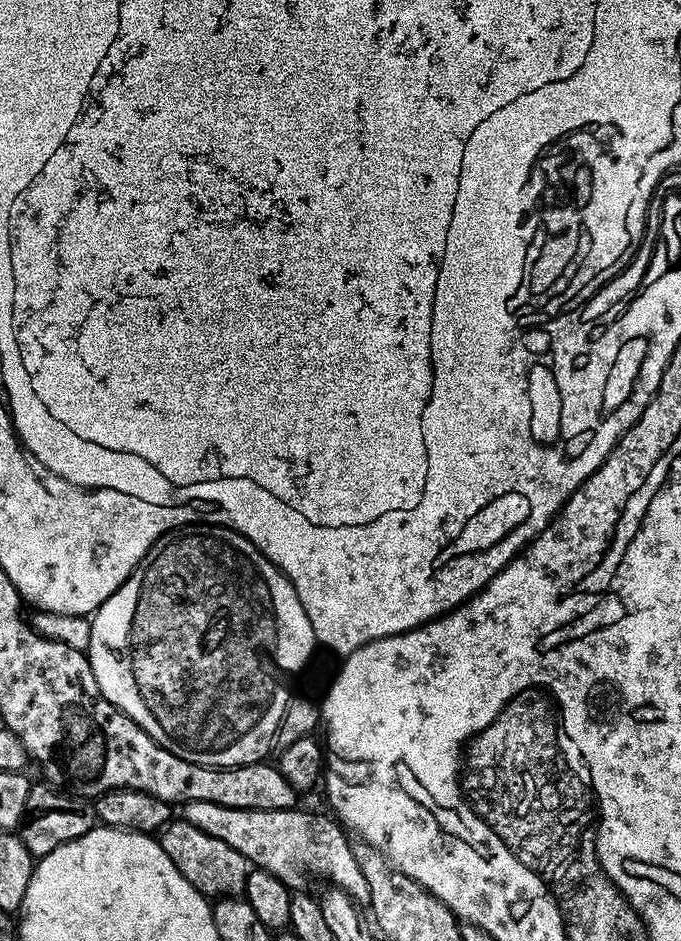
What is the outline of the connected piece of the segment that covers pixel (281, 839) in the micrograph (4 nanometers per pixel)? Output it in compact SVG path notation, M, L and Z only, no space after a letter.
M188 802L183 805L182 819L198 826L202 834L210 834L210 838L219 838L226 846L234 846L238 854L247 858L249 865L274 874L289 889L300 890L305 887L304 879L308 875L325 876L329 885L341 888L357 905L370 905L370 886L366 886L366 877L362 875L362 866L354 862L352 844L348 840L349 833L331 815L323 816L320 812L300 812L299 807L286 810L238 810L234 806L222 806L218 802Z

